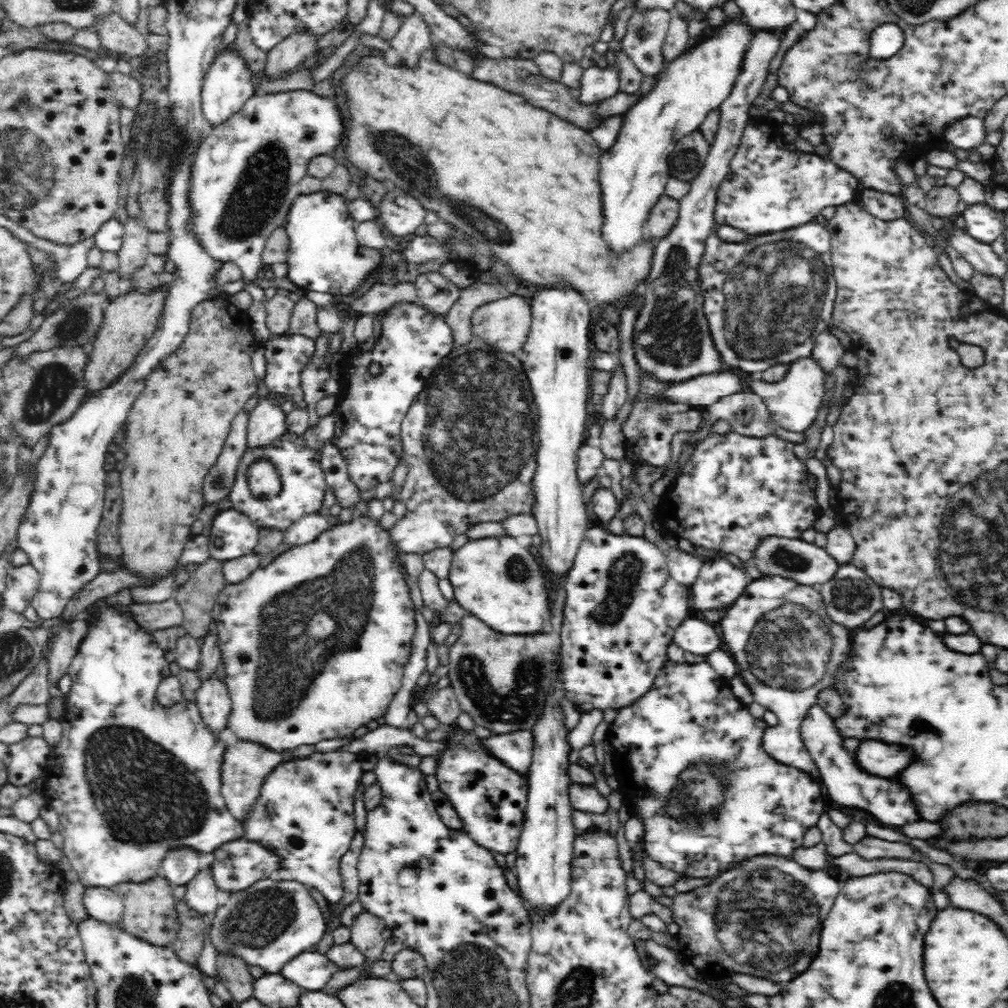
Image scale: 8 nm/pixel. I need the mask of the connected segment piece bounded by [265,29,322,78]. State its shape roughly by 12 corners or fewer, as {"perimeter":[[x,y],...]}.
{"perimeter":[[296,29],[268,51],[272,78],[297,69],[322,35]]}

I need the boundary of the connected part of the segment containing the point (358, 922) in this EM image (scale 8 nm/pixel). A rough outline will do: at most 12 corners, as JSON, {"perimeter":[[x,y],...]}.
{"perimeter":[[363,911],[350,926],[351,944],[363,956],[361,978],[372,978],[382,958],[387,924]]}

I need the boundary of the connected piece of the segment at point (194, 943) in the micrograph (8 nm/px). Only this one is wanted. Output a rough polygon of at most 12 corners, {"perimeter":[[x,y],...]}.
{"perimeter":[[185,900],[176,904],[181,927],[170,946],[194,964],[204,946],[205,921]]}

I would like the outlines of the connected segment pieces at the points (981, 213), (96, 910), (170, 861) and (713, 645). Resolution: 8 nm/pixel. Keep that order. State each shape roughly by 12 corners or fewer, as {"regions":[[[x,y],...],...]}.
{"regions":[[[985,202],[968,204],[964,230],[992,244],[1003,234],[998,212]],[[88,887],[90,917],[121,923],[123,900],[110,887]],[[181,847],[167,854],[159,875],[185,886],[200,870],[202,854]],[[690,616],[672,642],[704,657],[720,648],[714,627]]]}

